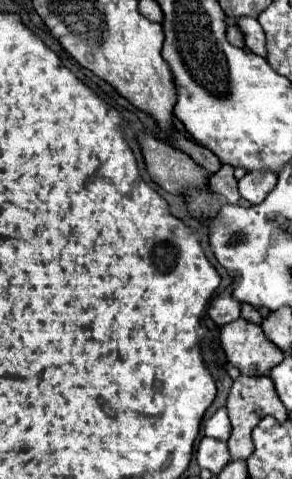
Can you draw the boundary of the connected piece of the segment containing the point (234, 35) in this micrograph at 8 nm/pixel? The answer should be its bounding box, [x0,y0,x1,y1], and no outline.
[226,24,244,48]

